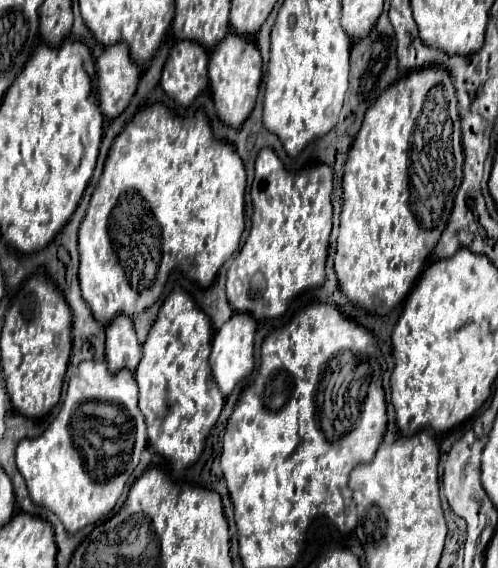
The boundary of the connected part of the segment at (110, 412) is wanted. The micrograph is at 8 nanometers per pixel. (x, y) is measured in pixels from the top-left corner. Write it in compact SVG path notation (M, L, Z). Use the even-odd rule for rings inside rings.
M92 359L78 365L64 405L44 435L20 441L16 465L32 501L56 513L68 533L76 533L114 509L144 449L146 423L138 409L134 375L126 369L110 373L106 361Z

